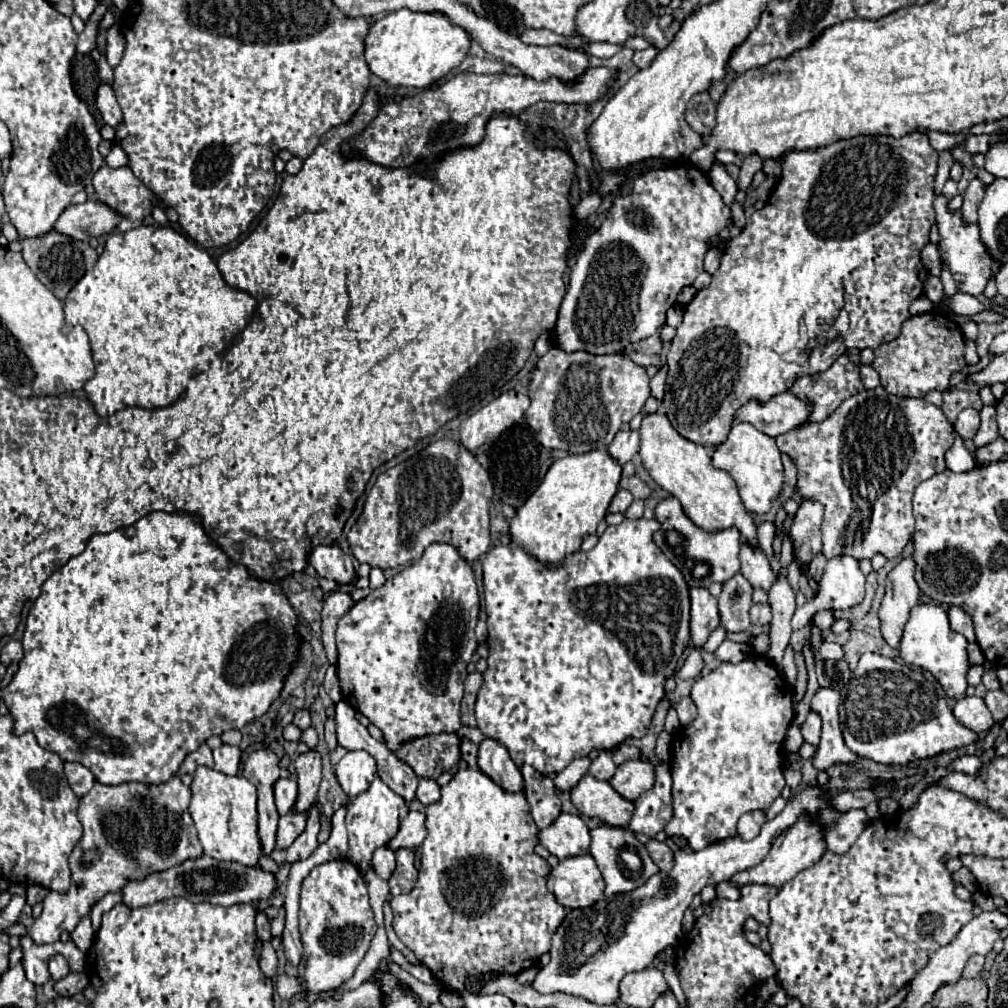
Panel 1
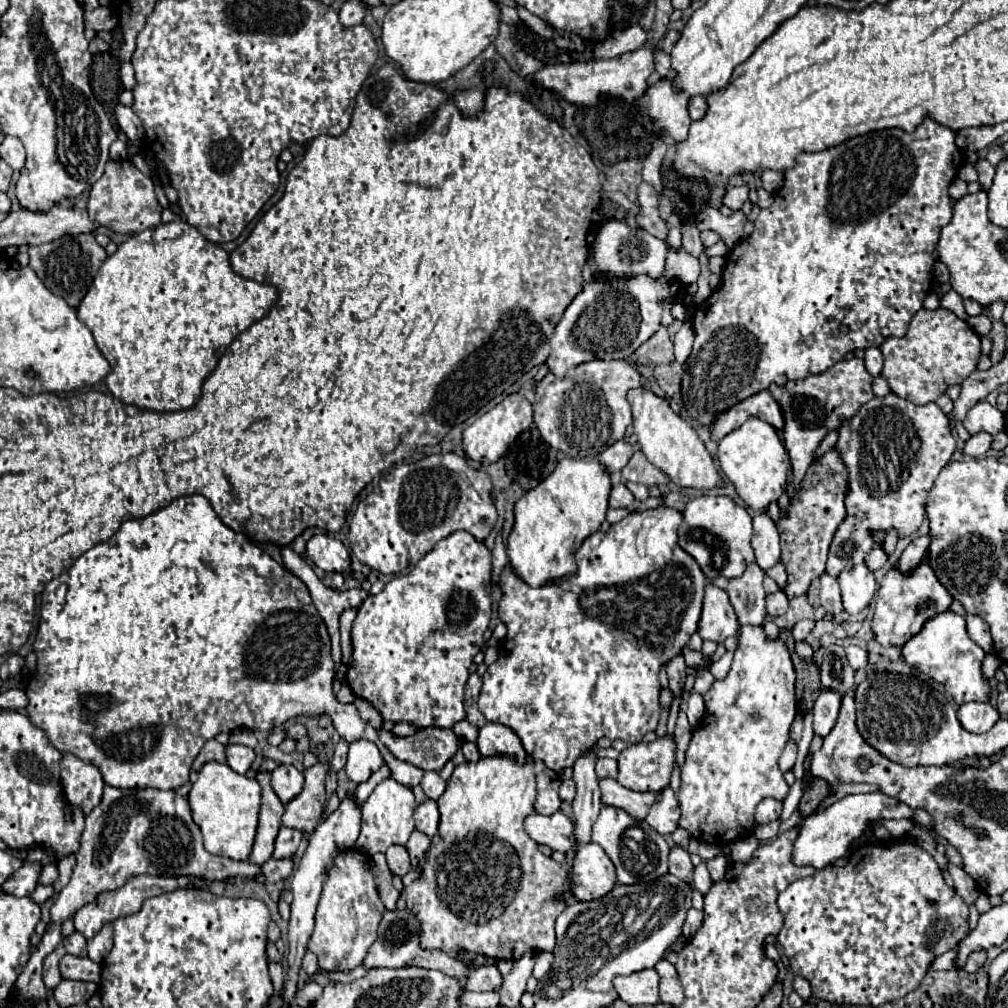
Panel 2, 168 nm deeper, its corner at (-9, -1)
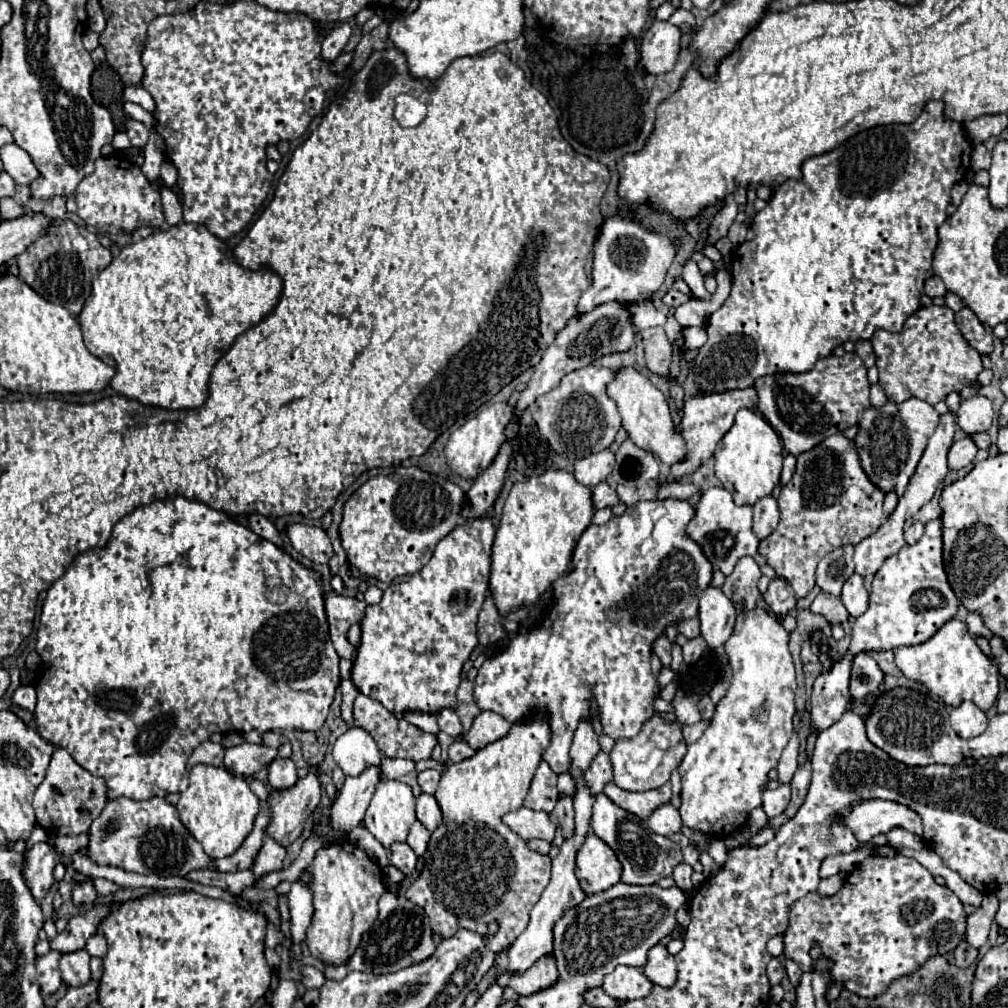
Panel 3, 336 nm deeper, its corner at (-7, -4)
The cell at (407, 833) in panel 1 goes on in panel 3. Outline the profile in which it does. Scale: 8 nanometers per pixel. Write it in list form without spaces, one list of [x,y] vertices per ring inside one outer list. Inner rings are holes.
[[[421,794],[417,798],[417,820],[423,822],[431,832],[441,824],[441,808],[431,794]]]

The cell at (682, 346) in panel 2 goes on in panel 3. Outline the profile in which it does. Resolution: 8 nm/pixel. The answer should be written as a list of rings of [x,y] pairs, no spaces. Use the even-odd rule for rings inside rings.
[[[691,326],[685,330],[685,350],[697,350],[707,342],[705,326]]]

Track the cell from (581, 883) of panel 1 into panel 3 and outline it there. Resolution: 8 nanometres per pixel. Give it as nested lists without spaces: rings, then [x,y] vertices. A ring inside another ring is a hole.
[[[589,834],[577,852],[577,880],[587,894],[603,892],[621,878],[621,862],[615,852],[595,834]]]

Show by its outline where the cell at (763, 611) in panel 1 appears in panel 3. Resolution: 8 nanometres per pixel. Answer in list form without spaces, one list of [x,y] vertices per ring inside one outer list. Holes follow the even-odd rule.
[[[779,576],[771,580],[771,584],[769,584],[767,592],[763,594],[763,598],[769,604],[769,608],[773,610],[773,614],[777,614],[777,616],[789,614],[797,604],[793,588],[789,586],[789,582],[785,578],[779,578]]]

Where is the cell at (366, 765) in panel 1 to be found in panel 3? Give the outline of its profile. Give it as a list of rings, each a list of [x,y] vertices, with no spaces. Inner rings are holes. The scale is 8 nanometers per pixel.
[[[351,726],[333,744],[333,758],[347,776],[357,776],[365,766],[379,764],[381,752],[369,732],[359,726]]]

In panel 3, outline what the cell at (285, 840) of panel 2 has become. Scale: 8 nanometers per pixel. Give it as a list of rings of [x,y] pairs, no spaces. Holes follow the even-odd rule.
[[[263,838],[263,846],[257,852],[249,872],[253,872],[255,876],[263,876],[263,874],[269,874],[269,872],[279,872],[281,864],[283,864],[283,858],[285,858],[285,848],[277,846],[277,842],[273,842],[273,838]]]

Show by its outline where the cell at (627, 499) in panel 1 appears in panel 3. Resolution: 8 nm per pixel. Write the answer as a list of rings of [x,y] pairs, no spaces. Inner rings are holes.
[[[601,482],[591,488],[591,500],[593,500],[593,508],[607,508],[619,502],[615,490],[607,482]]]

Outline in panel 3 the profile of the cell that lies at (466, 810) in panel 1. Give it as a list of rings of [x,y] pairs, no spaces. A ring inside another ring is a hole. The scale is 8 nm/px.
[[[535,710],[515,722],[507,736],[487,744],[463,762],[449,764],[443,776],[437,770],[417,774],[421,790],[435,794],[443,810],[443,824],[431,834],[423,856],[425,870],[407,888],[405,896],[425,908],[435,934],[449,938],[459,928],[469,928],[487,936],[487,924],[497,920],[499,930],[487,940],[487,946],[499,952],[525,930],[533,900],[537,902],[549,882],[551,858],[529,850],[525,840],[501,822],[501,814],[523,806],[529,782],[549,742],[547,714]]]

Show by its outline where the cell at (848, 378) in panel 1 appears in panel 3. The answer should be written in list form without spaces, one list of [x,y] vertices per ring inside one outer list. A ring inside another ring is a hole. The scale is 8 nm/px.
[[[855,352],[819,358],[809,372],[775,372],[771,376],[761,376],[755,380],[753,388],[759,396],[759,412],[765,418],[769,416],[769,424],[781,436],[785,450],[793,456],[811,450],[817,442],[829,438],[829,434],[843,432],[849,426],[859,424],[861,414],[871,406],[867,370]]]

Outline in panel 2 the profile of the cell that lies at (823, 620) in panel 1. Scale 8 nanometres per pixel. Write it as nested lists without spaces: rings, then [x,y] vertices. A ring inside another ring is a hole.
[[[811,619],[799,621],[799,623],[793,627],[793,637],[795,637],[795,641],[805,641],[807,635],[813,631],[813,627],[815,627],[815,621],[811,621]]]

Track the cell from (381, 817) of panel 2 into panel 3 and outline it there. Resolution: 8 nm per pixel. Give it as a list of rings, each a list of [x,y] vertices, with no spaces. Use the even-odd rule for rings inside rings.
[[[383,780],[363,818],[365,828],[389,848],[393,842],[405,842],[409,826],[415,822],[415,796],[411,788],[397,780]]]

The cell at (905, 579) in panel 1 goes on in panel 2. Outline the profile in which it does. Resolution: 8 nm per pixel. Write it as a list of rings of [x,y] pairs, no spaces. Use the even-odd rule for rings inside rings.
[[[915,537],[909,547],[903,551],[901,559],[899,559],[899,571],[909,575],[913,569],[917,569],[927,553],[927,543],[929,543],[929,537]]]

